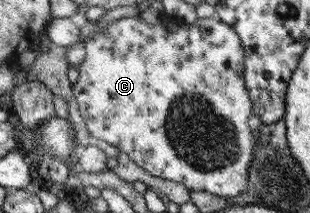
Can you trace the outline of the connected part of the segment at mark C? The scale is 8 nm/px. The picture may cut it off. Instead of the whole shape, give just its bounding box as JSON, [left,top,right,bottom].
[72,16,255,197]

